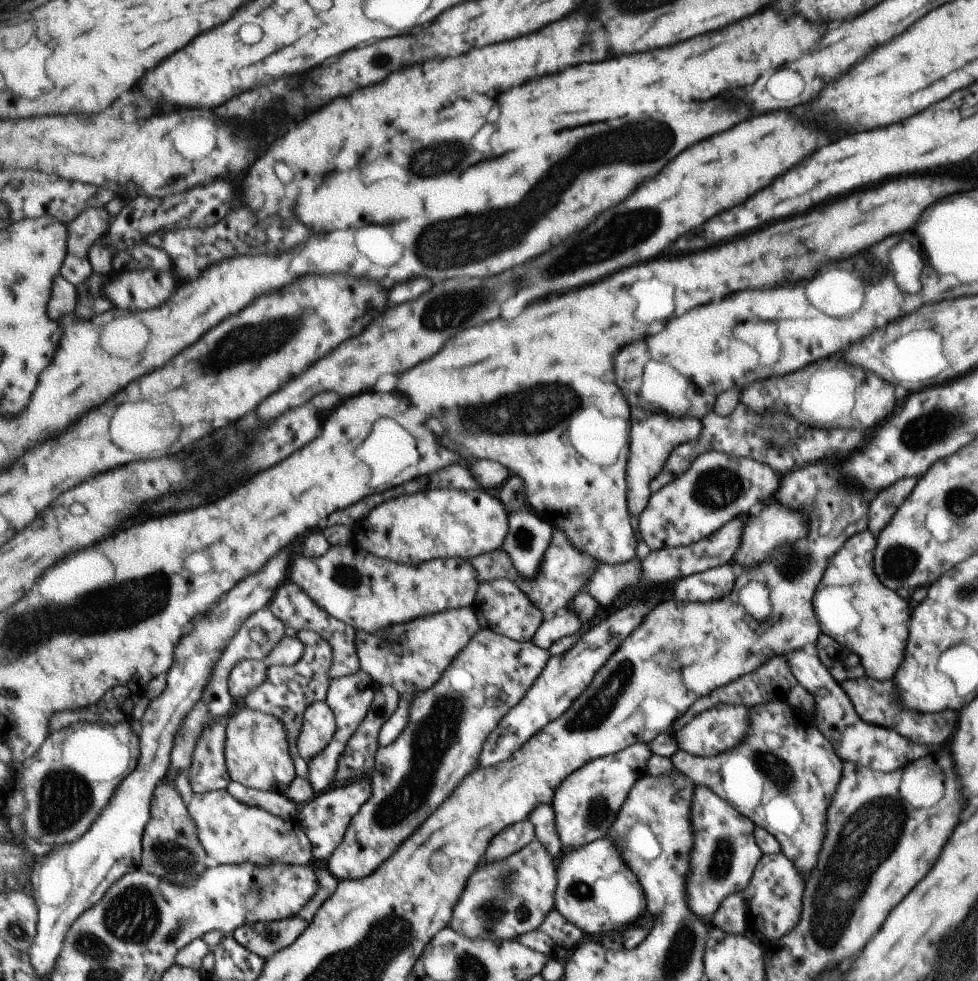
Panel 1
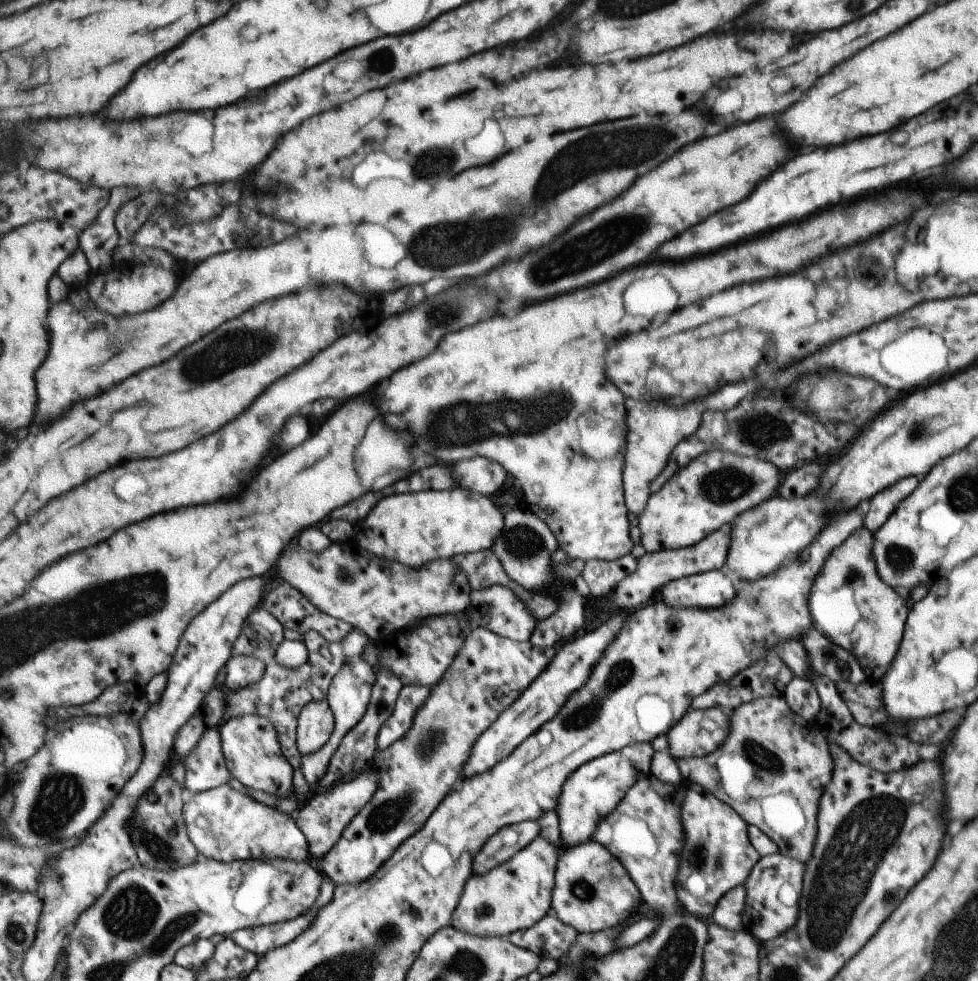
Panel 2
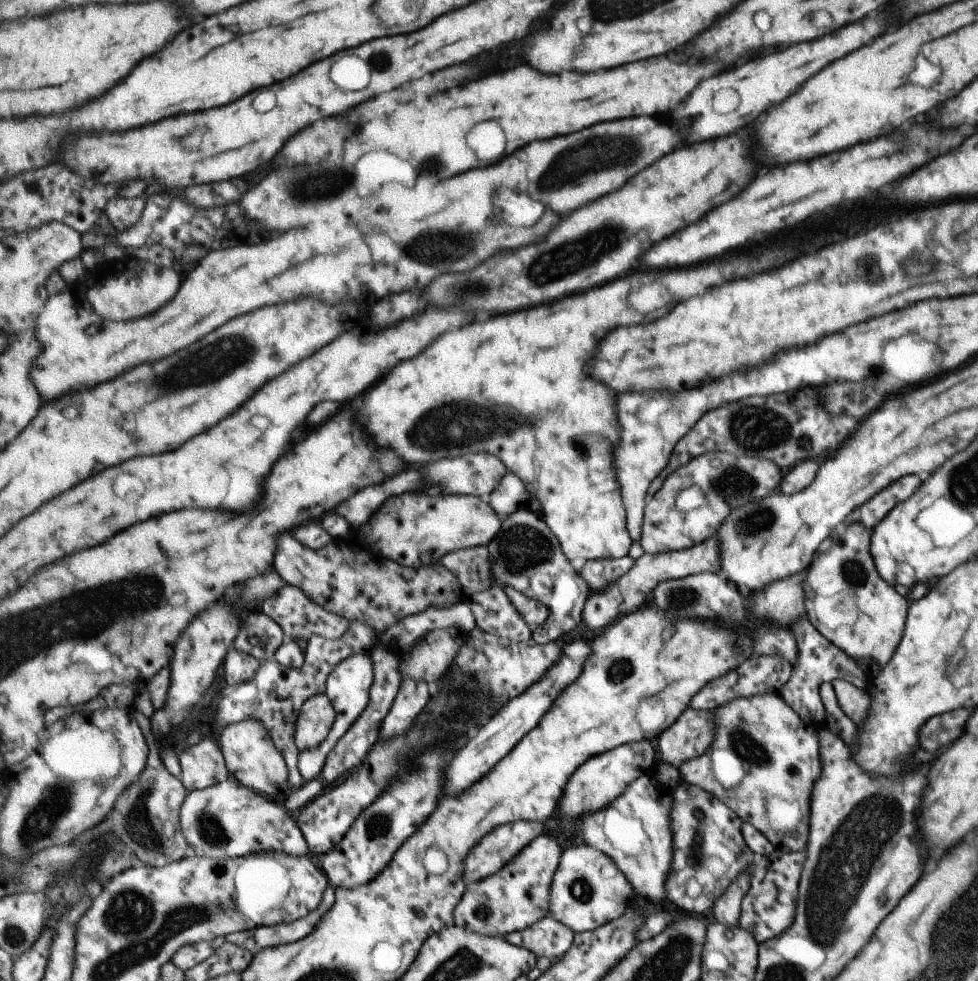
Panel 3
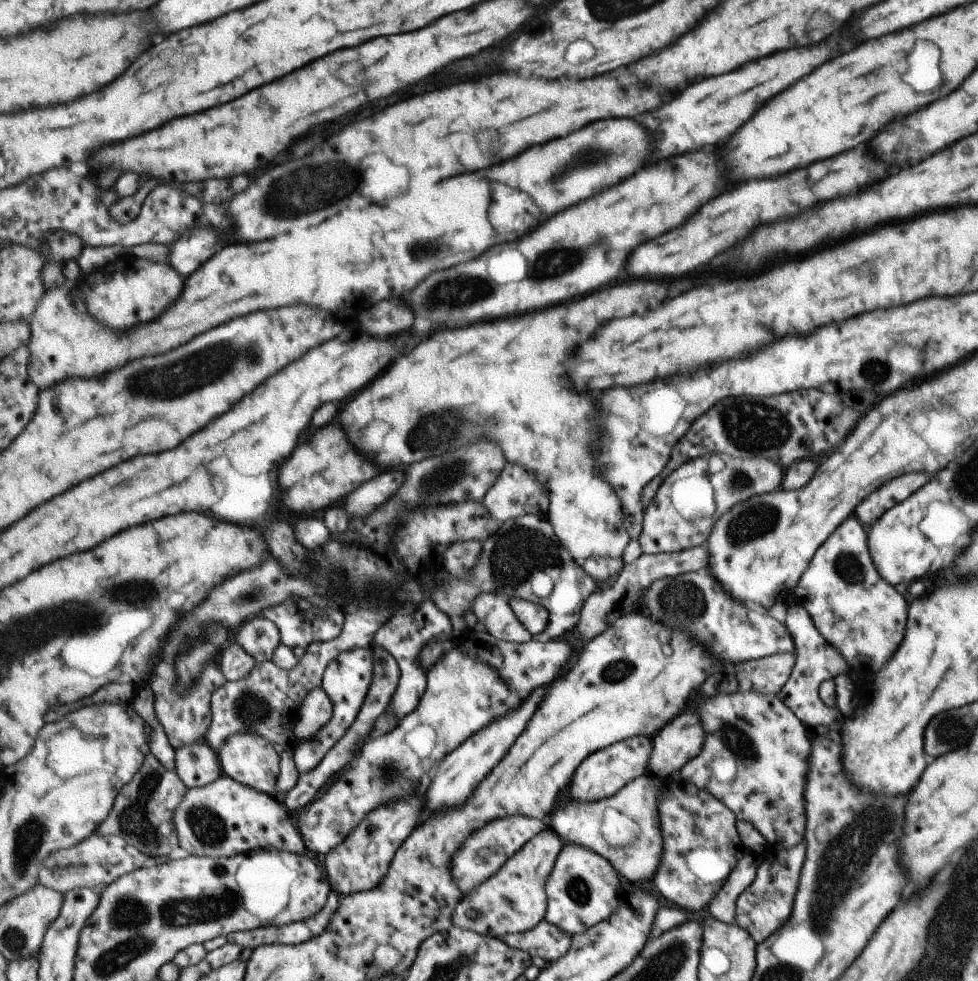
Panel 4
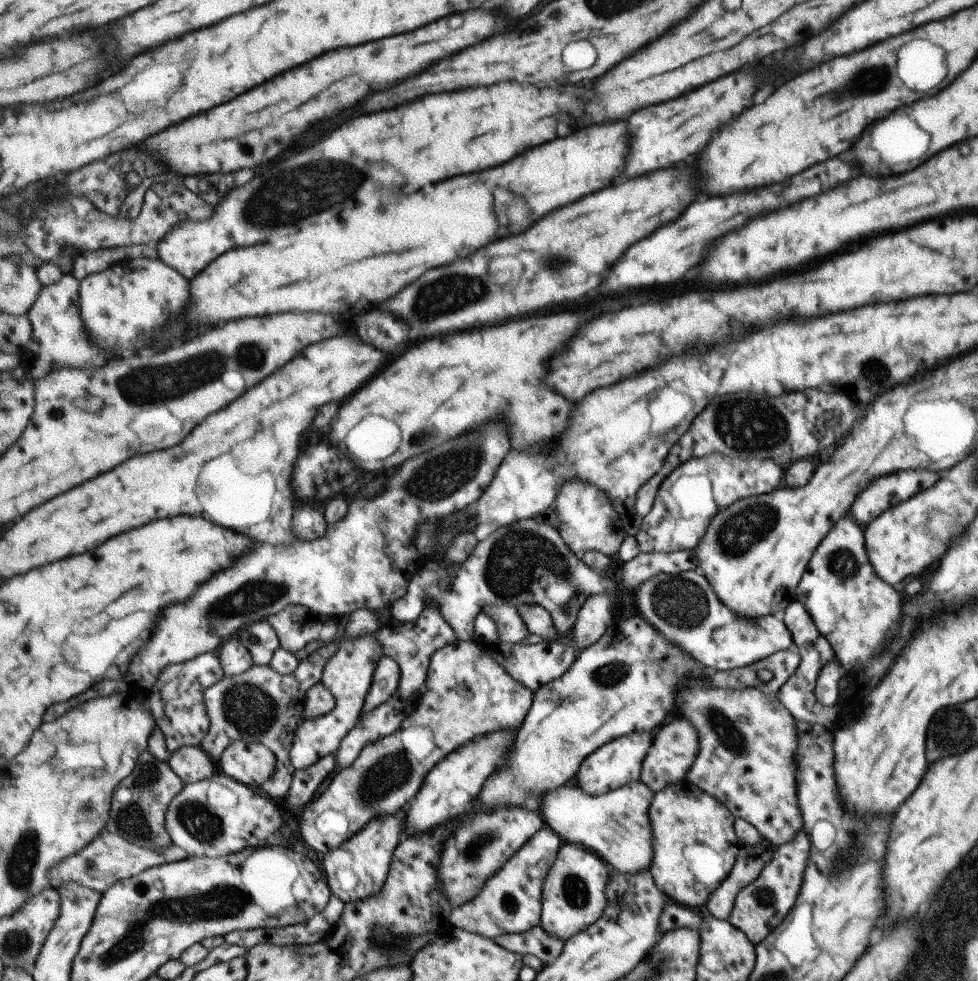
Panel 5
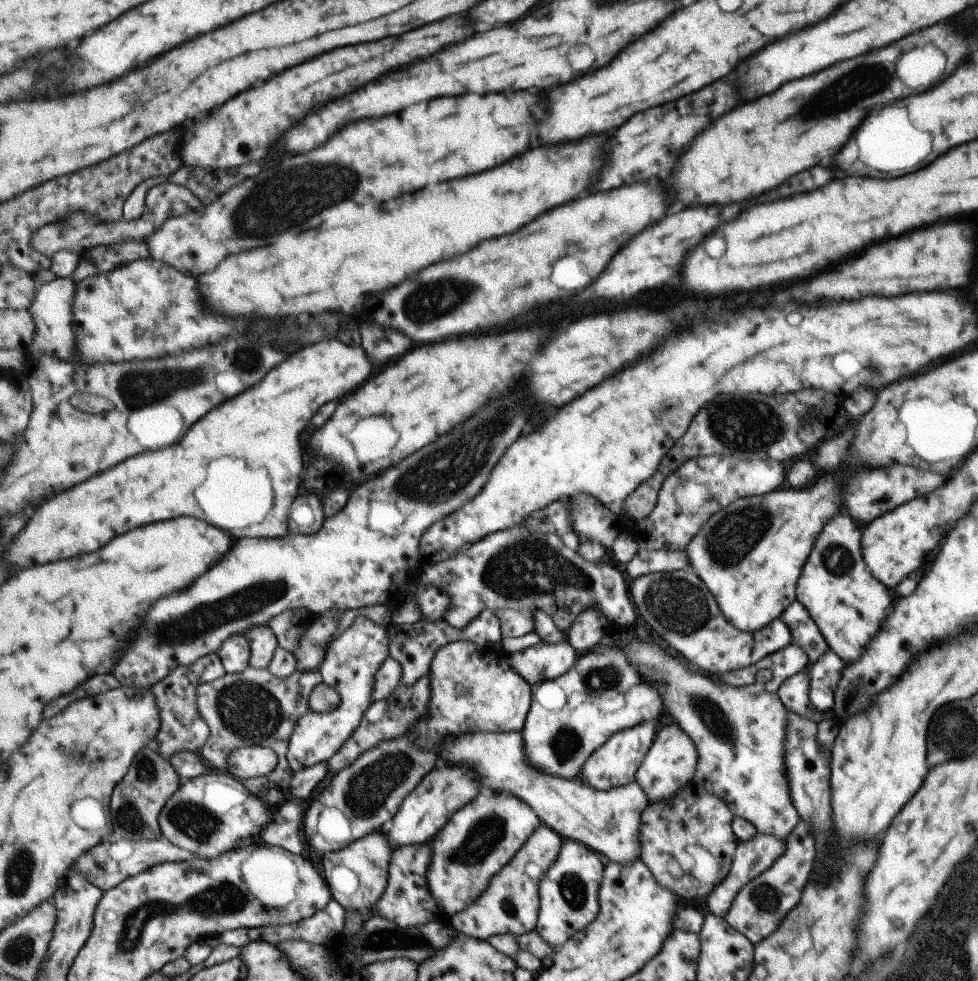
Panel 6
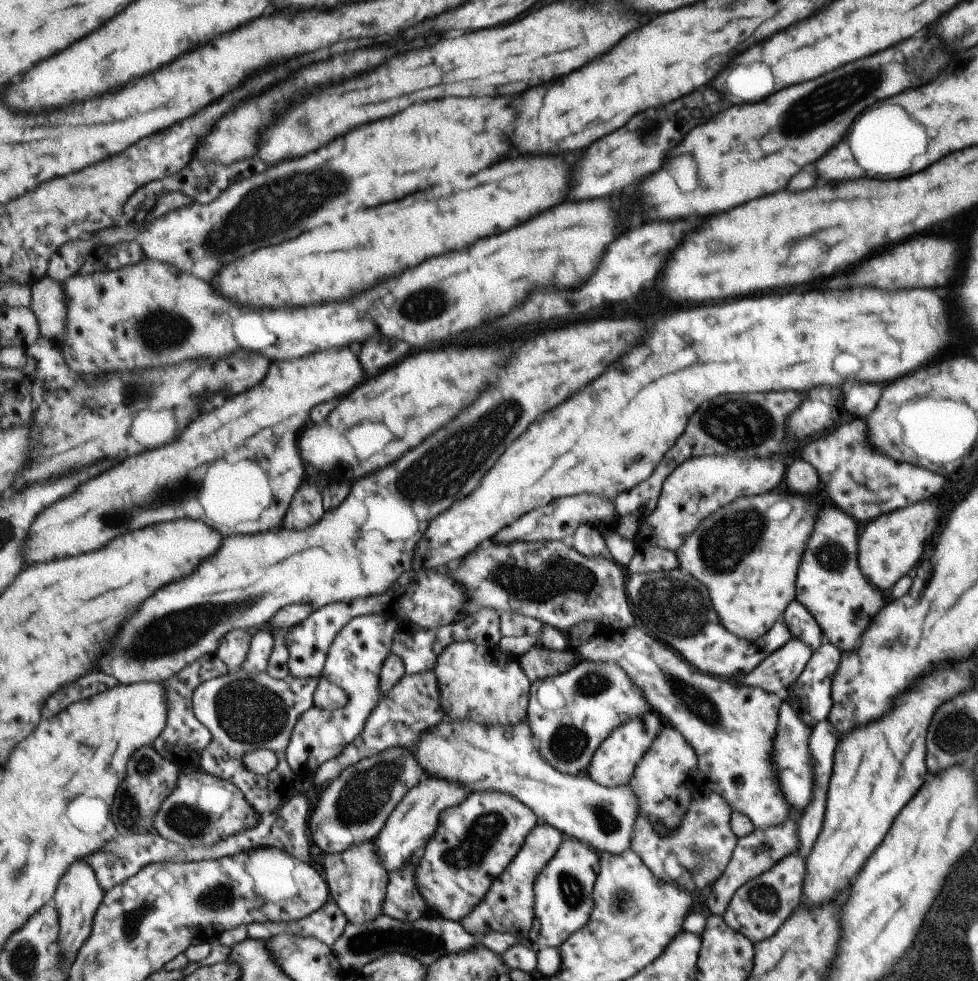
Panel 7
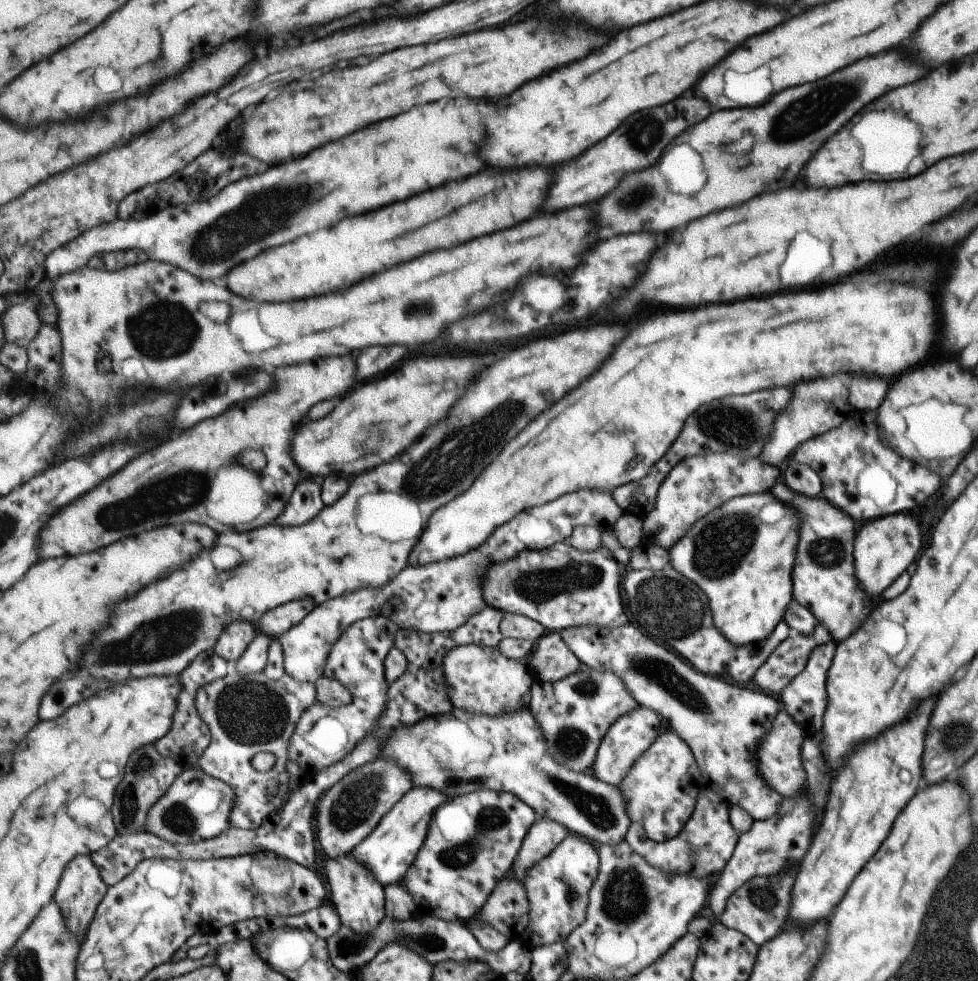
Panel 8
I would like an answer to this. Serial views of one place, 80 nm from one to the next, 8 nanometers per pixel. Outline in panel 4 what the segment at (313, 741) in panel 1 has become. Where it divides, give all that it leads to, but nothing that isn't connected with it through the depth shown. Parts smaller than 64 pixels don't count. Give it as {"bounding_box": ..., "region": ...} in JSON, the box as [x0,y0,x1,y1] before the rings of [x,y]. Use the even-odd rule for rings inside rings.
{"bounding_box":[296,688,333,743],"region":[[[324,688],[311,690],[301,706],[300,721],[296,728],[299,743],[307,742],[321,732],[333,718],[333,712],[333,700]]]}

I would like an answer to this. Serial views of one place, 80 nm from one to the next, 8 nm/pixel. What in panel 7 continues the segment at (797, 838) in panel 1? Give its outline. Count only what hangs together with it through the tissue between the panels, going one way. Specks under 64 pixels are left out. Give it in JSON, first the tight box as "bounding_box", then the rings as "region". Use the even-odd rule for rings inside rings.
{"bounding_box":[570,628,792,828],"region":[[[639,628],[619,629],[609,636],[605,636],[600,629],[593,634],[593,638],[589,638],[589,642],[573,642],[571,639],[570,644],[580,660],[617,664],[628,673],[633,684],[645,694],[645,700],[652,705],[652,710],[667,725],[681,732],[696,750],[702,775],[701,785],[706,791],[715,791],[724,796],[733,811],[743,812],[754,828],[776,826],[788,820],[792,808],[780,788],[772,759],[772,744],[779,726],[779,710],[784,703],[780,697],[759,687],[739,685],[733,680],[700,672],[666,643],[655,640],[651,634]]]}

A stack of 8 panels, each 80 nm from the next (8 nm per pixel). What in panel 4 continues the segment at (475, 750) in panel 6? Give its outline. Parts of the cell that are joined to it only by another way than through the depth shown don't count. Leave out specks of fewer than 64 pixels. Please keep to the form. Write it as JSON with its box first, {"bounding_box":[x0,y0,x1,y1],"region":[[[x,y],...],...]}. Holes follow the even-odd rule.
{"bounding_box":[548,774,663,882],"region":[[[648,774],[637,777],[627,784],[615,796],[603,798],[598,802],[581,802],[573,800],[568,793],[562,797],[548,819],[548,826],[558,836],[569,843],[592,849],[611,862],[613,868],[629,882],[653,881],[661,860],[663,860],[663,832],[659,822],[659,800],[662,786],[658,785]]]}

